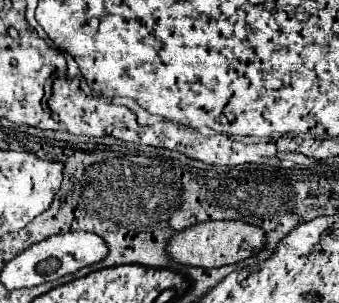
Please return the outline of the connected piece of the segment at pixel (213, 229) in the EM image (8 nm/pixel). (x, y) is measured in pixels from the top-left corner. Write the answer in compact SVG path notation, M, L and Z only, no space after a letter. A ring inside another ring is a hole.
M220 220L220 222L202 222L184 232L174 232L168 256L184 266L202 266L202 268L220 268L226 264L236 264L254 256L266 244L266 234L262 228L242 222L242 220ZM252 246L252 250L248 250Z

